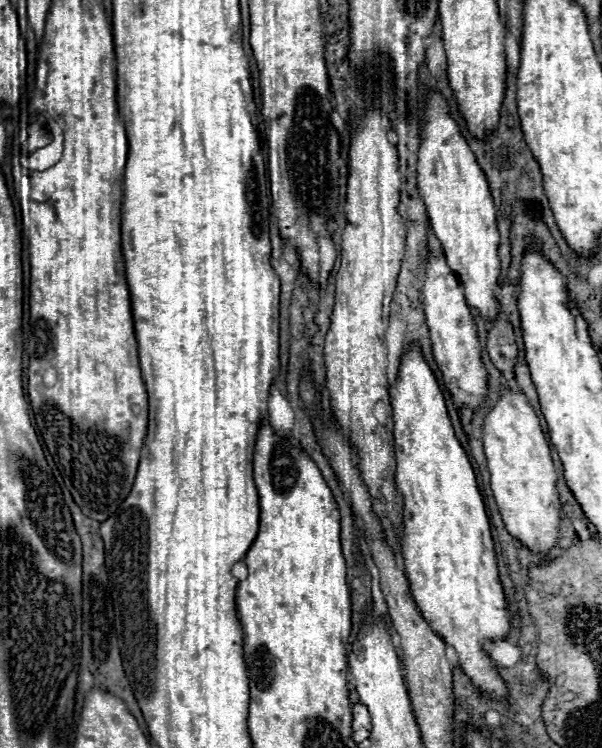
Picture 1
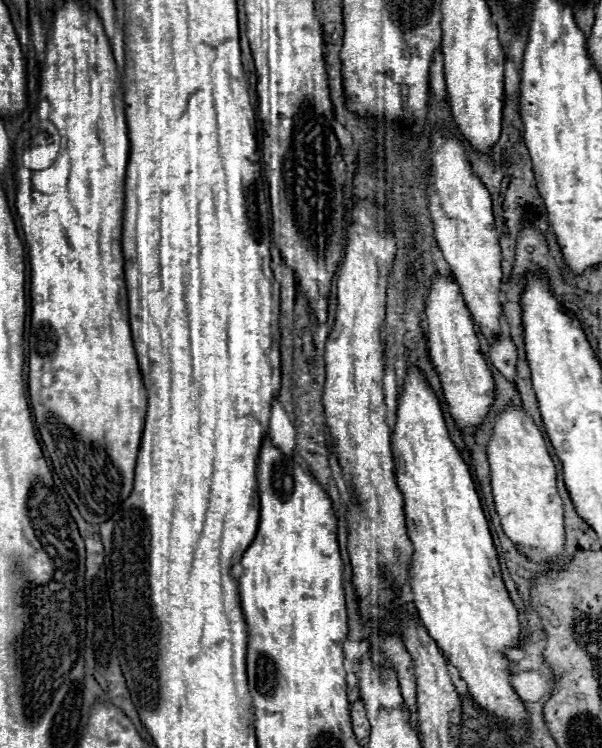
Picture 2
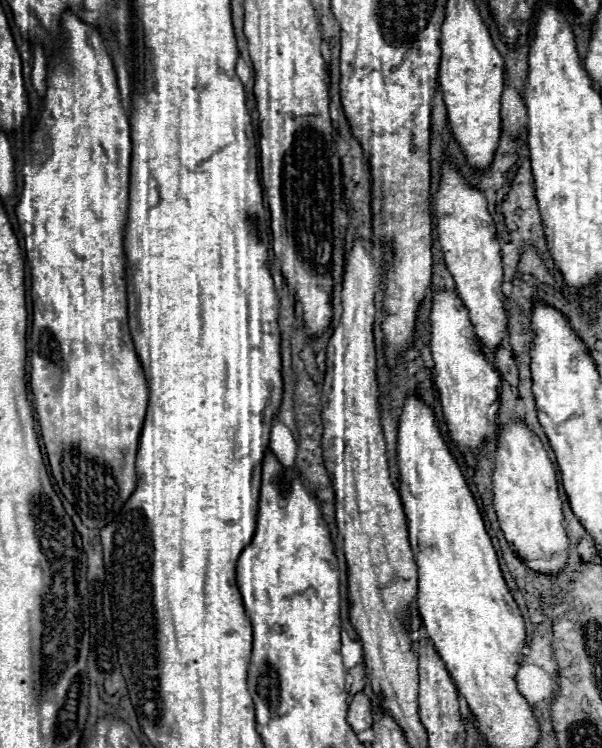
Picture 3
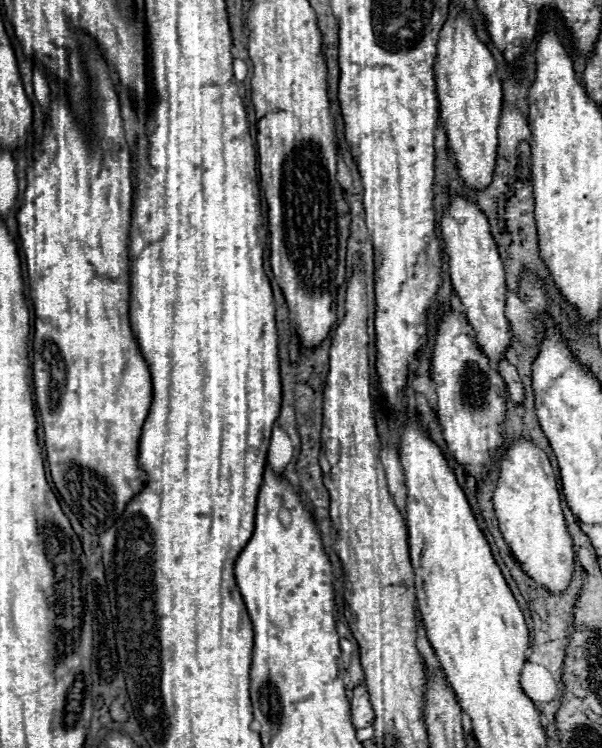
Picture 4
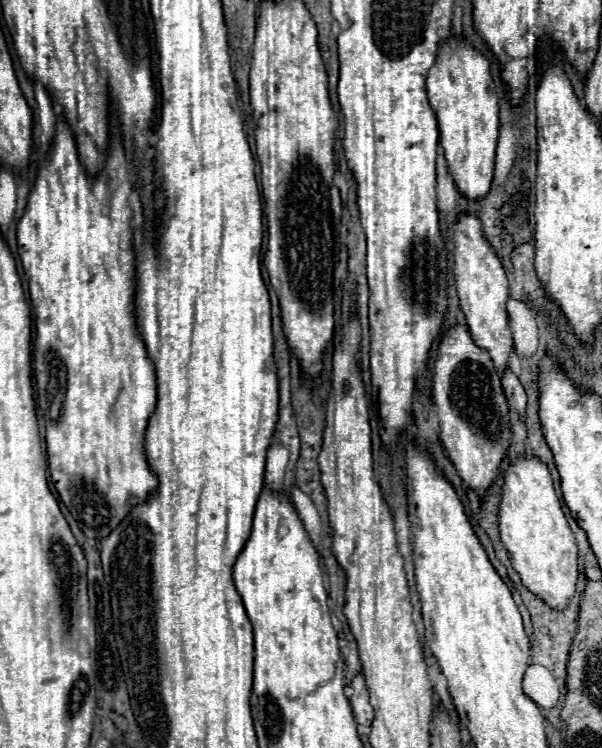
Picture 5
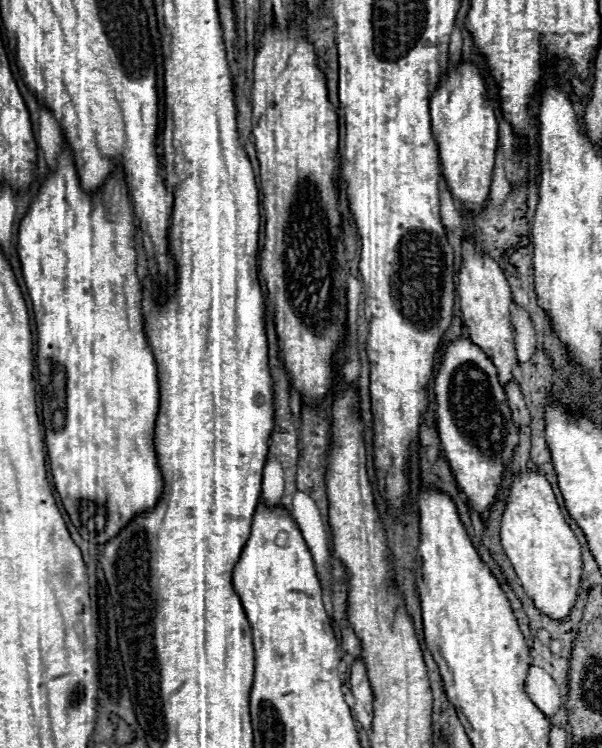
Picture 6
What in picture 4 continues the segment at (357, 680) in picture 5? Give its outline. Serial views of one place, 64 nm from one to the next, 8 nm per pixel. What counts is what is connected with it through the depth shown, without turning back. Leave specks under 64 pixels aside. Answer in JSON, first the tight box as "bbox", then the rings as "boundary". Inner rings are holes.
{"bbox":[350,686,374,728],"boundary":[[[356,686],[354,688],[354,696],[352,696],[350,704],[352,704],[352,724],[356,728],[372,726],[372,722],[374,722],[374,710],[372,710],[372,706],[368,702],[366,686]]]}

